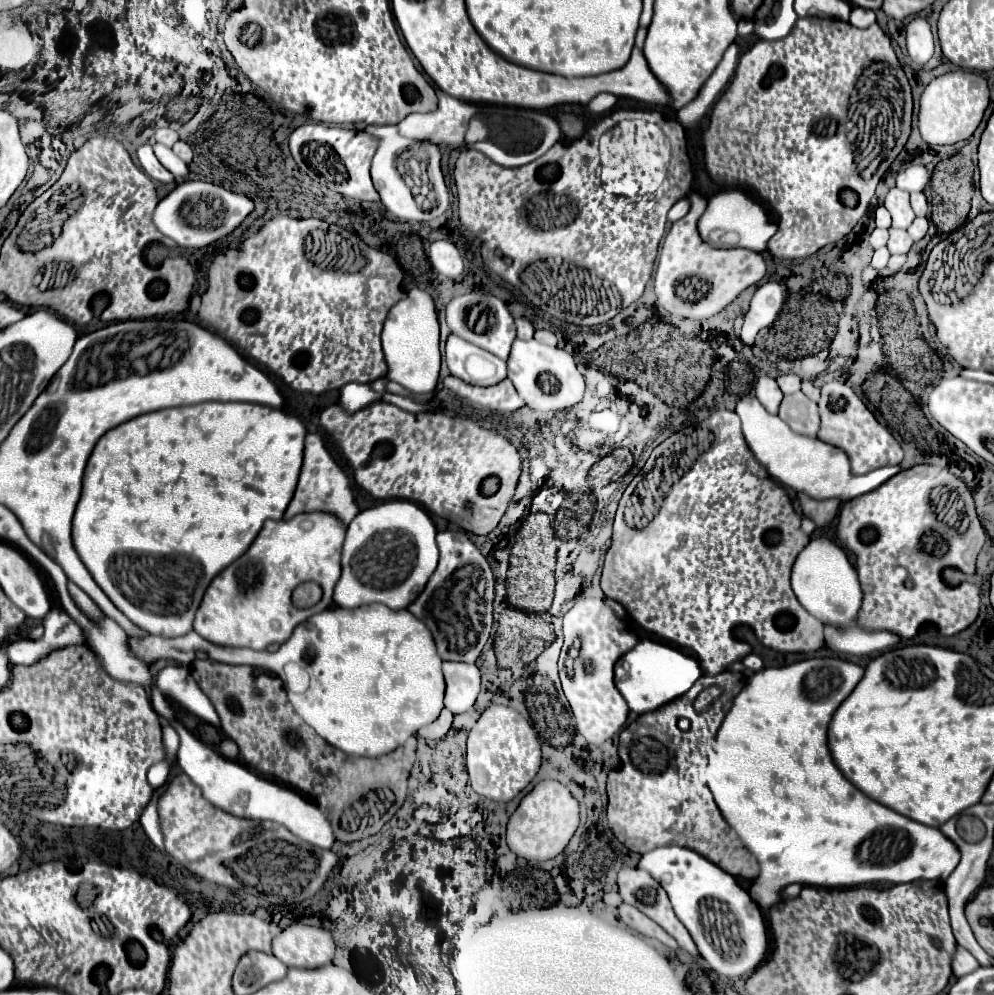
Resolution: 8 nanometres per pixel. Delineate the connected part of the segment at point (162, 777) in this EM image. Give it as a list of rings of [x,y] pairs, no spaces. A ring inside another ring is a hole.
[[[166,762],[154,764],[154,766],[148,770],[148,782],[150,782],[150,786],[152,786],[152,788],[158,788],[160,784],[166,784],[168,774],[170,774],[170,772],[168,772]]]

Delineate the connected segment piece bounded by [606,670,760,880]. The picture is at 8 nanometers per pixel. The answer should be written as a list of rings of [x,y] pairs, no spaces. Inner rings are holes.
[[[726,670],[718,676],[704,674],[688,694],[682,694],[668,706],[660,706],[660,710],[638,716],[638,720],[624,728],[618,742],[622,766],[608,774],[606,816],[610,830],[628,850],[644,854],[658,846],[678,844],[702,854],[732,876],[754,880],[760,874],[758,860],[726,824],[706,786],[708,748],[712,748],[716,730],[732,708],[742,686],[744,674],[740,672]],[[710,684],[718,684],[724,690],[704,712],[696,712],[694,700]],[[680,718],[690,720],[690,728],[686,732],[678,728]]]

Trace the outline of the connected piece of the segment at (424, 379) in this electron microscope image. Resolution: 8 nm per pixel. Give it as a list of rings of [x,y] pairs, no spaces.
[[[414,288],[408,298],[400,300],[390,308],[382,330],[382,348],[388,362],[388,380],[402,384],[414,394],[428,394],[436,388],[440,372],[440,350],[438,350],[438,318],[434,300],[428,292]]]

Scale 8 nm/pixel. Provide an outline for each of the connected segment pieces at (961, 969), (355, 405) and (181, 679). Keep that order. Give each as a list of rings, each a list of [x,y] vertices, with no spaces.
[[[958,946],[958,950],[956,950],[956,956],[954,956],[954,962],[952,962],[952,970],[954,970],[954,976],[964,976],[964,974],[968,974],[968,972],[972,972],[972,970],[976,970],[978,968],[978,962],[974,960],[974,956],[968,952],[968,950],[964,950],[964,948],[960,948]]]
[[[350,382],[350,384],[342,386],[342,390],[340,390],[340,404],[346,412],[356,412],[356,410],[372,404],[374,400],[380,400],[380,396],[368,384]]]
[[[162,668],[156,674],[156,686],[162,690],[166,698],[186,708],[190,714],[202,718],[212,726],[220,726],[220,718],[206,698],[206,694],[198,688],[188,668]]]

